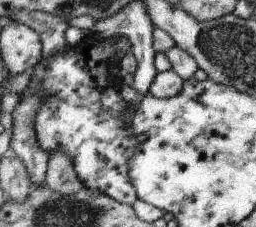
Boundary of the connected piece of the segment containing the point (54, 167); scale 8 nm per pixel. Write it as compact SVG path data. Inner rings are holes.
M54 152L48 155L44 178L44 183L49 189L66 197L83 187L74 174L71 160L62 152Z

